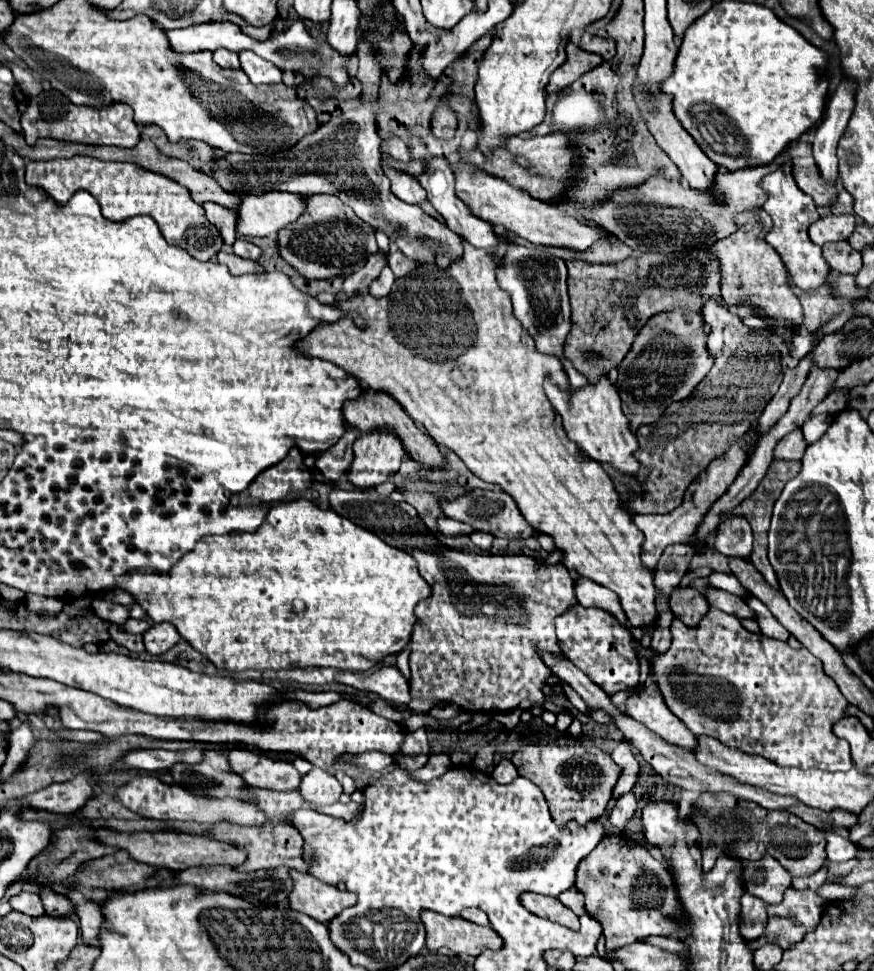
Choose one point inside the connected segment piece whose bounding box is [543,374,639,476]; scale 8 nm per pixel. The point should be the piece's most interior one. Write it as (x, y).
(592, 415)

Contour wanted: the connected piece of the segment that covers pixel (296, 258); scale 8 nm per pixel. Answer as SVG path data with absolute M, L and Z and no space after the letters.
M315 194L307 198L307 210L301 218L279 232L279 248L281 256L295 266L305 278L331 278L331 276L347 276L361 270L371 254L375 254L375 230L361 222L349 206L345 206L339 198Z

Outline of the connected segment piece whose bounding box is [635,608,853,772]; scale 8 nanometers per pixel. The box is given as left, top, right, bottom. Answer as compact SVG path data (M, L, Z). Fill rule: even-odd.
M715 608L703 616L701 624L691 628L681 620L673 618L671 622L671 648L663 654L653 656L653 648L643 648L635 644L635 652L649 660L651 674L657 680L657 686L665 698L665 704L671 712L685 724L691 724L693 734L705 734L717 738L717 680L723 678L733 686L735 692L735 726L729 726L729 732L721 732L727 746L743 750L747 754L761 754L767 760L779 766L795 766L801 770L819 768L819 770L851 770L853 760L849 754L849 742L833 734L833 724L845 716L849 702L841 694L839 686L831 676L825 674L823 664L807 648L793 650L787 642L765 638L761 632L749 632L741 626L739 618Z

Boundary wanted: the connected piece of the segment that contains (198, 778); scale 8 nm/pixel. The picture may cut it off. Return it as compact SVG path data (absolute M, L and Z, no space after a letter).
M205 750L199 764L173 764L169 774L177 786L209 798L239 798L241 788L247 786L245 780L229 768L227 756L215 750Z

